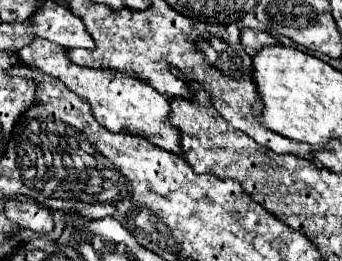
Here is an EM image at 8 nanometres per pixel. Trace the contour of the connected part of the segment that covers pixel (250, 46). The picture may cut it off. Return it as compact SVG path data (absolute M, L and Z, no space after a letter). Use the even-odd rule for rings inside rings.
M240 29L240 41L242 41L242 47L248 55L254 55L260 47L264 45L272 45L272 43L278 43L276 37L272 37L270 33L266 31L258 31L258 29Z

